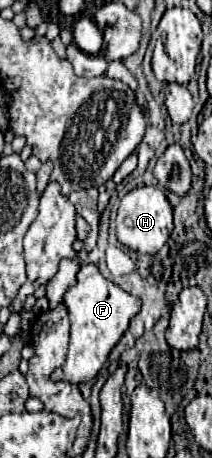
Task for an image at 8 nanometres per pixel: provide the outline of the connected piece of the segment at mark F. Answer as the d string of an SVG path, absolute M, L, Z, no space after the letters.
M81 265L77 273L77 285L71 287L65 297L63 305L69 313L71 321L71 341L67 359L59 368L64 373L62 381L70 383L83 383L93 379L103 363L107 361L111 349L119 343L123 333L129 327L129 321L139 313L141 305L137 297L131 297L127 291L123 291L119 285L105 279L95 265Z

